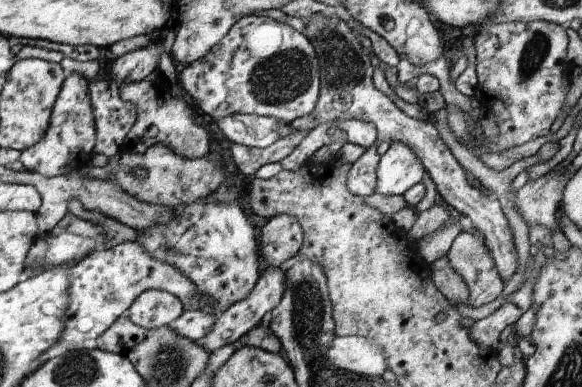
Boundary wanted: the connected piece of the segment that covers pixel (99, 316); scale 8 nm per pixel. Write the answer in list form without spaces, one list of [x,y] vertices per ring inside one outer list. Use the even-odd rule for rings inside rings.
[[[128,241],[101,251],[92,251],[70,268],[70,274],[72,275],[72,280],[70,281],[69,288],[69,308],[68,316],[65,317],[64,332],[60,336],[62,342],[57,340],[53,343],[53,345],[56,345],[58,342],[58,346],[54,346],[54,350],[48,350],[48,360],[54,358],[54,356],[58,356],[58,354],[64,354],[68,350],[68,344],[82,344],[85,340],[96,340],[102,333],[106,332],[106,329],[111,324],[114,324],[114,321],[120,315],[126,313],[127,308],[134,302],[134,299],[145,290],[156,289],[170,292],[176,298],[181,299],[185,310],[200,310],[198,308],[200,296],[196,296],[196,292],[199,290],[194,282],[190,278],[186,278],[180,272],[180,268],[174,268],[174,266],[170,266],[166,262],[160,262],[160,260],[152,258],[137,242]]]

